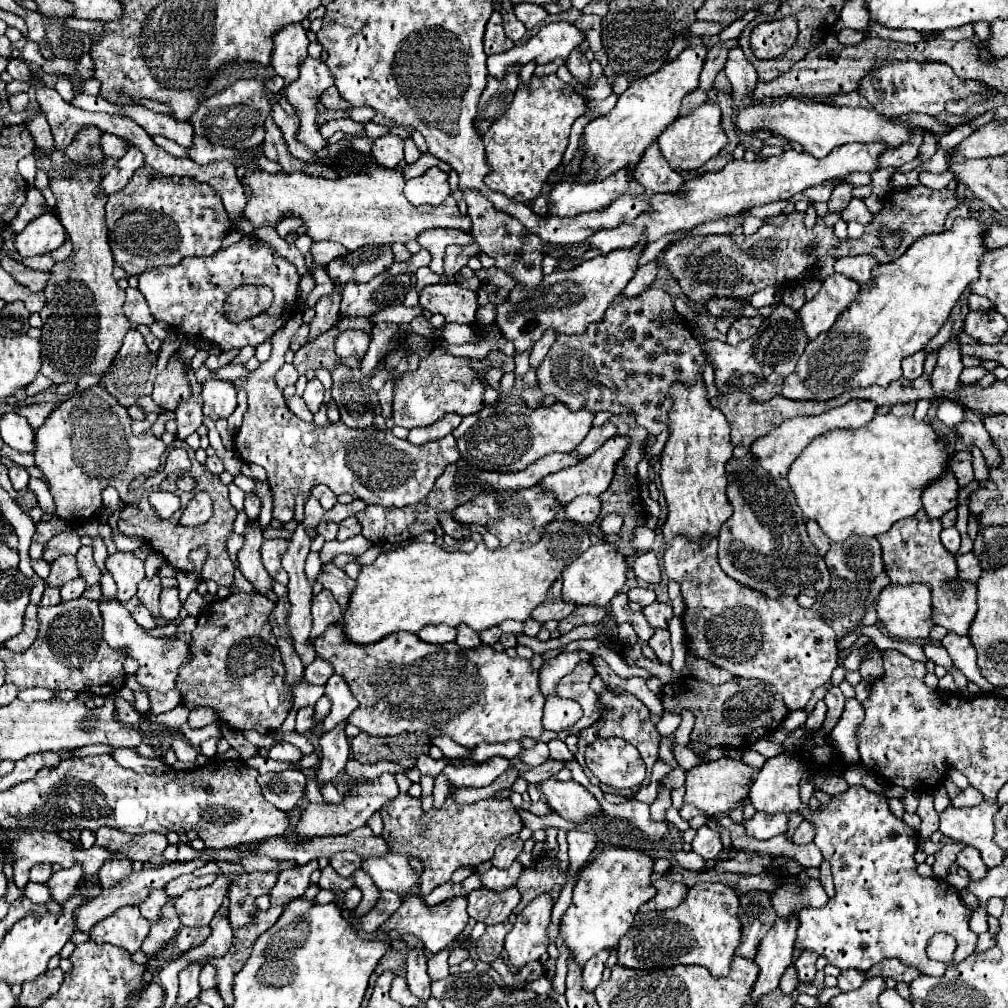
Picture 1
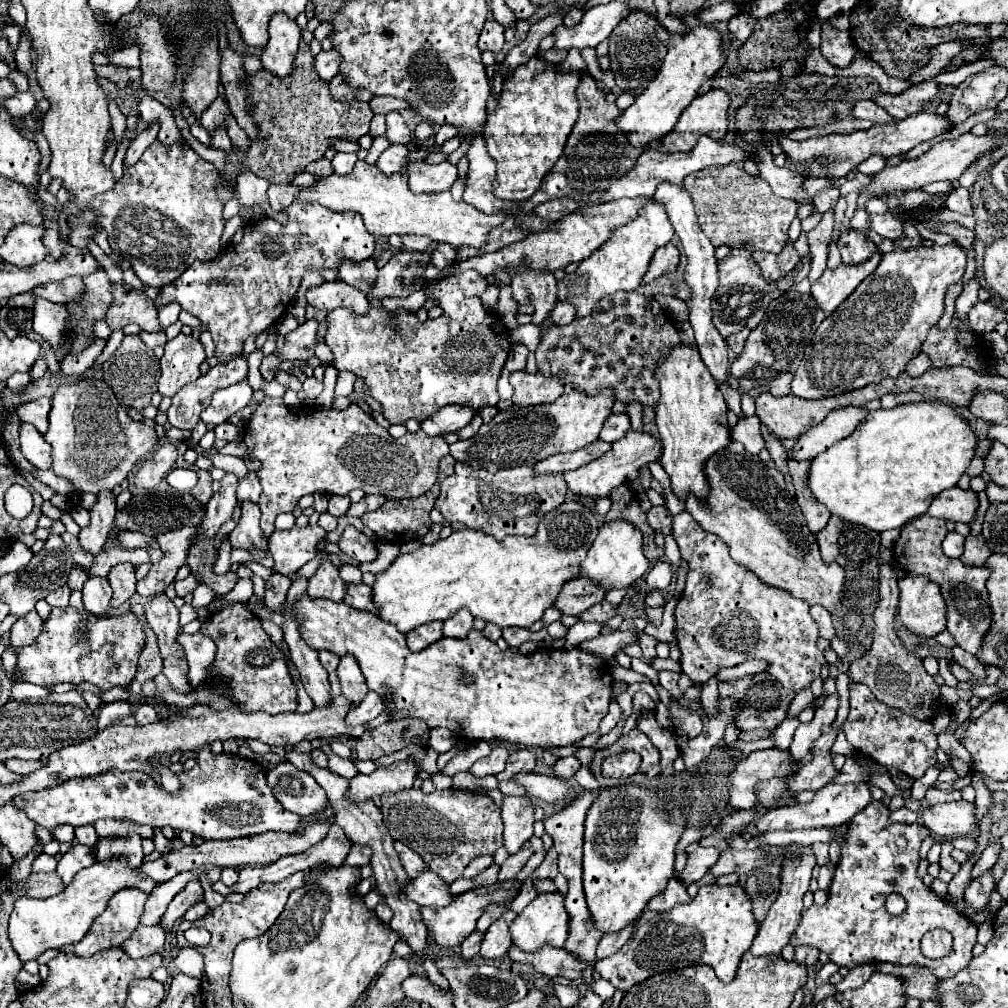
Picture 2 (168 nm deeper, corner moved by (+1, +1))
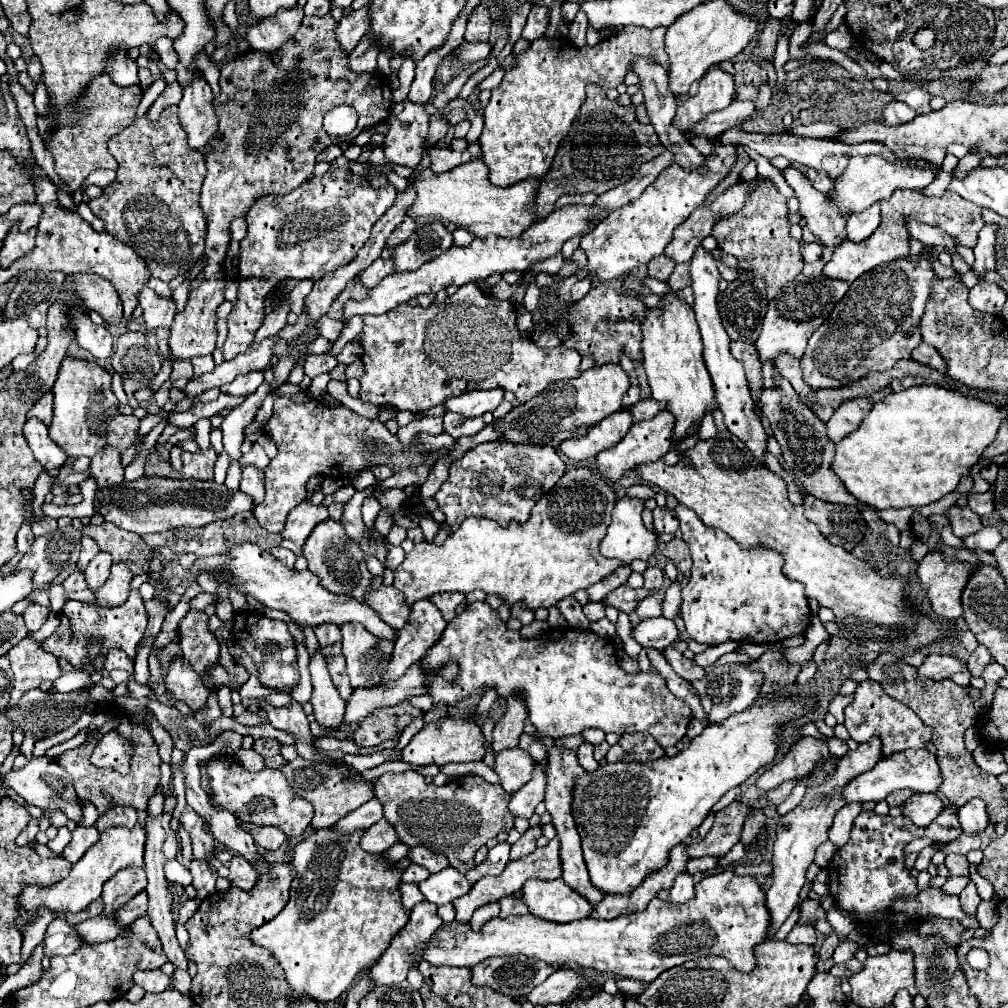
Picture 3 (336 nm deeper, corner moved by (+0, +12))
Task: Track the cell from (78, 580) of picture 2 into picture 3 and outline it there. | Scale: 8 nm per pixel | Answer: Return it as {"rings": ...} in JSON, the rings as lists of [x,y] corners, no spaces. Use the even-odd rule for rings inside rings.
{"rings":[[[82,536],[82,550],[80,550],[80,560],[78,560],[80,568],[84,570],[86,564],[88,564],[88,562],[98,554],[98,552],[100,552],[98,544],[96,544],[90,536]]]}

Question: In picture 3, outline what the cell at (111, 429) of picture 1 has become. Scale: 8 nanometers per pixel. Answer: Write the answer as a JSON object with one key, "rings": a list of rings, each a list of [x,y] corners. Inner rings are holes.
{"rings":[[[70,356],[62,360],[56,384],[52,388],[54,420],[50,426],[50,438],[60,448],[64,448],[70,458],[78,456],[92,458],[100,448],[106,448],[108,444],[122,452],[136,440],[140,420],[134,416],[118,414],[118,398],[112,394],[110,380],[112,376],[94,362]]]}

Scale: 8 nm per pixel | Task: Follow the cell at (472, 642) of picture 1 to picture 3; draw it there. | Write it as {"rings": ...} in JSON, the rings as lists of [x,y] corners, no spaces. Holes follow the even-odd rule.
{"rings":[[[454,592],[454,594],[434,594],[434,596],[430,596],[430,602],[444,614],[444,618],[450,622],[454,616],[456,616],[456,608],[458,608],[458,604],[462,604],[462,602],[466,602],[464,600],[464,594],[460,594],[460,592]]]}

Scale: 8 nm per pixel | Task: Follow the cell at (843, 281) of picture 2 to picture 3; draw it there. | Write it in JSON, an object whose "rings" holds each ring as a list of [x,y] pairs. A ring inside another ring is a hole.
{"rings":[[[898,190],[892,194],[892,198],[882,200],[880,204],[882,204],[882,222],[878,226],[878,232],[874,232],[870,240],[862,240],[862,244],[854,244],[850,240],[842,242],[834,250],[832,260],[824,266],[824,272],[822,272],[824,276],[854,282],[858,276],[862,276],[864,272],[880,264],[906,258],[910,254],[910,232],[906,228],[906,218],[914,218],[922,224],[938,226],[946,234],[950,234],[954,240],[958,240],[962,246],[968,246],[968,248],[974,248],[978,232],[984,226],[982,208],[978,208],[976,204],[970,204],[962,196],[948,190],[942,196],[926,196],[922,190]]]}

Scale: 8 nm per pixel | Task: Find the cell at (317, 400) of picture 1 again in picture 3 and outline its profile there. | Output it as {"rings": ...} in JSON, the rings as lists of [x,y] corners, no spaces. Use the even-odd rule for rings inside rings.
{"rings":[[[308,354],[304,360],[304,372],[310,378],[316,378],[318,374],[330,372],[336,366],[336,358],[332,354]]]}

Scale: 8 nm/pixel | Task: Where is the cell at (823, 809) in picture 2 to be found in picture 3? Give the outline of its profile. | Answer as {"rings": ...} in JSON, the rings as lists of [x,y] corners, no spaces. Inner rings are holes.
{"rings":[[[916,748],[916,750],[904,750],[894,756],[882,758],[872,770],[860,774],[850,784],[846,784],[846,788],[842,790],[842,796],[848,804],[850,802],[880,802],[890,792],[902,790],[902,788],[910,788],[920,794],[936,794],[940,784],[942,784],[940,782],[940,766],[938,766],[936,756],[932,752],[928,752],[926,748]]]}

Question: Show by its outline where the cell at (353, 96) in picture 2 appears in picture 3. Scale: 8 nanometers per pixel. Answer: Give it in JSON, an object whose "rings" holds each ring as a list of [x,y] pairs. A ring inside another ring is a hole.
{"rings":[[[364,36],[354,48],[354,52],[348,54],[350,68],[354,72],[376,72],[378,70],[376,56],[378,56],[378,48],[374,48],[374,44],[370,44],[370,40],[366,40]]]}

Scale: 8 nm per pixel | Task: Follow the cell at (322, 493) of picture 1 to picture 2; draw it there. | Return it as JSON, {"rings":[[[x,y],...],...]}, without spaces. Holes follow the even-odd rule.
{"rings":[[[331,495],[329,497],[329,507],[327,507],[327,513],[331,513],[331,515],[335,515],[335,517],[343,517],[345,513],[347,513],[347,509],[349,509],[349,497],[345,495],[345,497],[341,497],[341,495]]]}

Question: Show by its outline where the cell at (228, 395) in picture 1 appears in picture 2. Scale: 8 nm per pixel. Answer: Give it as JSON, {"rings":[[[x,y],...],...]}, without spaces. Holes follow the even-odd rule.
{"rings":[[[241,381],[231,387],[215,391],[211,405],[201,415],[201,421],[211,423],[211,425],[225,423],[231,415],[235,415],[237,411],[241,411],[249,403],[251,393],[253,393],[253,389],[249,387],[247,381]]]}

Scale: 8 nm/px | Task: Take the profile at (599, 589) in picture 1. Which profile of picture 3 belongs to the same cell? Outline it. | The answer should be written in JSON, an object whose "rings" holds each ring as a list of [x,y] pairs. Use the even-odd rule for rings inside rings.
{"rings":[[[620,498],[612,510],[612,522],[608,534],[600,544],[602,556],[616,558],[626,564],[632,560],[650,560],[658,550],[658,536],[646,530],[642,522],[644,500],[640,498]]]}

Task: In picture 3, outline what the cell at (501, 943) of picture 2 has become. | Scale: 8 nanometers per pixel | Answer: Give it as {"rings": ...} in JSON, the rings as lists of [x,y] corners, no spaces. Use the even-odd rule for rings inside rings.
{"rings":[[[506,896],[506,898],[500,900],[500,906],[502,906],[500,918],[512,916],[512,914],[514,914],[514,916],[522,916],[522,914],[528,914],[528,912],[530,912],[520,896]]]}

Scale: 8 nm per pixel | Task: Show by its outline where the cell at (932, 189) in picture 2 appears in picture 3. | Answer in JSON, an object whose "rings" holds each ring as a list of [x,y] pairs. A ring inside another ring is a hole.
{"rings":[[[970,152],[959,160],[959,164],[954,169],[956,178],[963,178],[980,163],[981,157],[977,152]]]}

